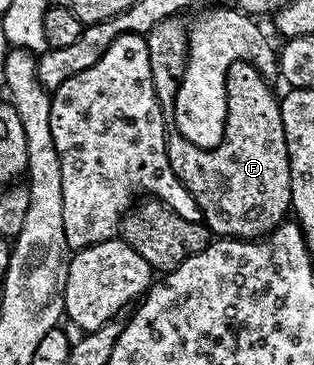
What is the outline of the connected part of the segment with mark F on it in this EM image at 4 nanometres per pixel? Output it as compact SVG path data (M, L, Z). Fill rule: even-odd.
M233 60L227 65L228 81L225 82L224 88L222 84L222 92L228 95L228 116L223 117L223 136L221 144L214 146L213 149L200 149L196 145L192 145L179 133L176 127L169 127L166 132L166 143L168 146L168 161L174 170L174 174L182 182L182 186L186 186L186 190L190 190L190 194L194 198L194 202L198 202L200 214L203 223L208 225L209 233L215 234L220 238L235 238L237 240L258 240L267 237L280 224L285 223L286 217L289 215L292 207L292 191L290 190L290 162L288 161L288 151L286 150L286 134L282 126L282 114L280 113L280 100L278 96L272 93L273 85L264 79L264 75L256 69L252 64L248 64L244 60Z

